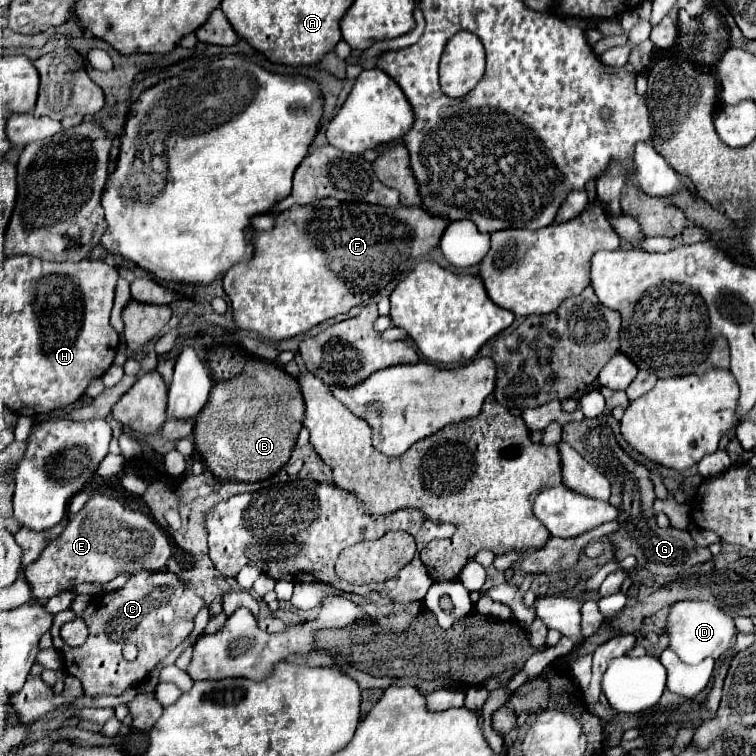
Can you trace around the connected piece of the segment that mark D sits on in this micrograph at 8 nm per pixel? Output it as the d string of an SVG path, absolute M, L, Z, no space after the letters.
M679 601L671 607L671 613L667 617L665 625L667 633L671 635L669 647L685 661L685 663L699 663L705 657L719 659L727 653L731 647L731 641L737 633L737 627L733 619L723 613L717 605L711 605L709 601Z

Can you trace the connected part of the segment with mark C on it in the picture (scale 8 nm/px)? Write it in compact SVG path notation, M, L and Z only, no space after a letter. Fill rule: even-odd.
M137 571L129 577L129 581L113 591L113 593L105 593L105 595L99 595L93 599L93 603L87 607L83 619L89 627L89 637L87 641L81 645L81 647L69 647L61 637L59 637L59 629L63 623L67 621L73 621L75 615L71 609L65 609L61 613L55 615L53 619L53 625L51 625L51 635L53 635L53 645L57 647L57 651L61 653L61 659L63 659L63 667L69 675L77 677L83 685L83 691L87 695L123 695L129 687L139 687L147 677L149 673L179 645L183 643L189 633L193 631L193 625L195 625L195 615L203 609L205 601L203 597L199 597L195 593L195 589L191 589L191 585L187 585L185 581L181 581L175 573L171 571ZM127 643L133 643L137 645L139 649L139 657L137 661L125 661L123 655L121 655L121 649L127 645Z

